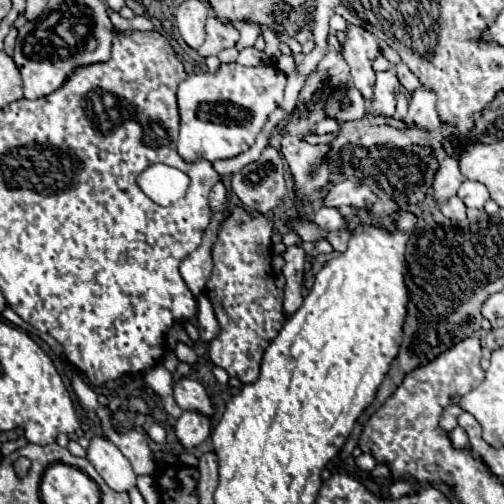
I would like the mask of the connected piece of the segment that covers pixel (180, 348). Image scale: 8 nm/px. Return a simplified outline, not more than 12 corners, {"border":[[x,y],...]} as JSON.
{"border":[[177,342],[175,354],[181,362],[195,364],[195,350]]}

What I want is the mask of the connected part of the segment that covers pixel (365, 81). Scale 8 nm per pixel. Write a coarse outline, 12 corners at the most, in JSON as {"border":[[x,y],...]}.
{"border":[[349,26],[341,54],[353,84],[369,98],[373,62],[383,44],[369,30]]}

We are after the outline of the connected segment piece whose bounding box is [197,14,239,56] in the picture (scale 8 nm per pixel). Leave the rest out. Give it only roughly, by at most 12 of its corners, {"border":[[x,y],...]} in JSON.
{"border":[[207,18],[201,56],[219,54],[239,40],[237,26]]}

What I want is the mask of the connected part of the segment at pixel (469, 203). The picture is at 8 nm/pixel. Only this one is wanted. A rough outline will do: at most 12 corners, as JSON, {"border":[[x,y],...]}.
{"border":[[465,180],[457,196],[467,208],[483,208],[489,200],[481,182]]}

